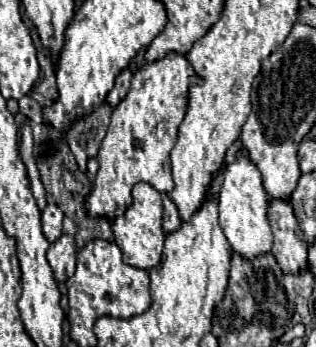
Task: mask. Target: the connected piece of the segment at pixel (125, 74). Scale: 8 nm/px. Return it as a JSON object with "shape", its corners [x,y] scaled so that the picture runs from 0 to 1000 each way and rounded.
{"shape":[[[396,196],[396,202],[370,219],[358,259],[339,271],[339,300],[345,300],[351,311],[364,311],[364,305],[396,282],[396,271],[402,271],[402,259],[408,259],[408,231],[415,231],[415,196]]]}

